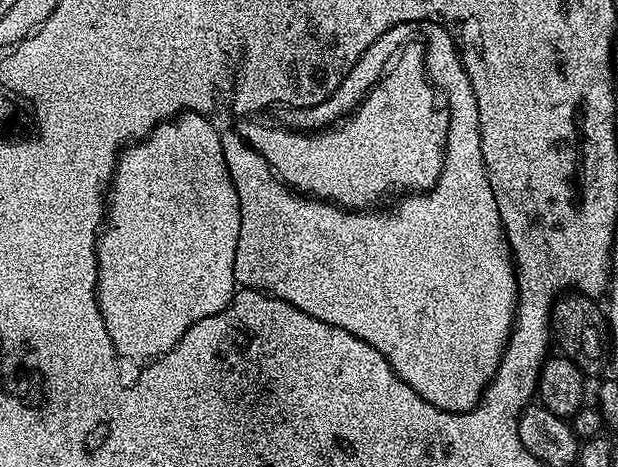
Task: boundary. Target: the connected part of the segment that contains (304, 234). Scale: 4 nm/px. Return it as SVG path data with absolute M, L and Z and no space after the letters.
M429 22L429 71L433 71L433 79L437 79L437 83L441 83L441 87L445 87L445 91L449 91L449 97L443 101L447 108L447 122L449 128L443 131L443 158L441 160L441 172L437 178L437 184L430 191L422 191L420 193L409 193L404 196L405 199L398 207L393 207L390 211L377 211L381 209L346 209L331 203L324 202L320 199L306 197L300 193L294 193L290 188L273 183L273 179L269 179L269 171L265 171L265 167L261 167L261 159L257 159L257 155L253 155L253 151L249 151L249 147L245 147L245 143L241 143L241 139L237 139L237 135L221 135L221 144L223 145L223 161L227 165L227 173L229 174L229 182L235 189L235 193L239 193L239 245L235 251L235 277L237 283L245 289L260 289L267 295L273 296L274 299L282 299L291 305L295 305L295 309L299 309L303 313L307 313L311 317L315 317L319 321L323 321L332 327L339 329L347 329L347 333L351 333L355 337L359 337L363 341L367 341L367 345L371 345L371 349L375 349L383 355L387 361L387 365L391 365L391 369L395 372L407 386L419 393L419 397L423 397L423 401L431 401L431 405L435 405L441 411L469 411L476 407L481 399L485 387L493 379L493 374L499 369L499 361L505 352L505 346L509 344L509 334L513 331L513 316L517 313L517 273L513 266L513 252L509 249L509 240L505 238L505 226L501 223L499 217L499 205L495 201L495 193L491 189L491 181L487 177L487 169L483 161L483 145L481 144L481 134L479 133L479 107L475 101L475 91L471 89L471 79L467 77L467 71L461 60L461 53L457 49L457 42L453 40L453 35L441 23Z

